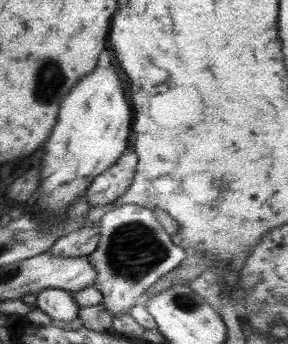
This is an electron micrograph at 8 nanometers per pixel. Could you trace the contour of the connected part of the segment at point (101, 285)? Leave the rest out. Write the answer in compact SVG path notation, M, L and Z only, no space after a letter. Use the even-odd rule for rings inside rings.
M131 202L109 209L97 227L100 241L88 257L96 270L94 286L101 291L101 303L113 317L129 313L150 286L177 268L190 253L172 241L172 236L165 232L151 209Z

